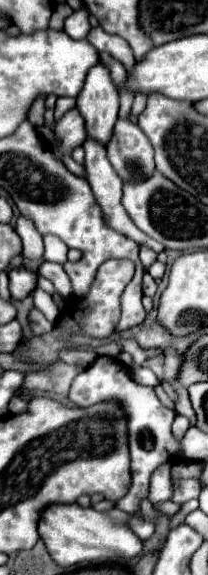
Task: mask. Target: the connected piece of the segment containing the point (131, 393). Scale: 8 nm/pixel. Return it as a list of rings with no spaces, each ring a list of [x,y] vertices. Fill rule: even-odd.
[[[96,357],[96,361],[84,369],[70,387],[68,399],[78,405],[78,407],[92,407],[94,403],[100,401],[116,401],[122,405],[128,417],[128,447],[130,447],[130,471],[132,471],[132,485],[128,493],[118,499],[118,509],[126,513],[136,513],[140,509],[140,501],[148,497],[148,487],[150,487],[150,477],[152,473],[166,461],[172,461],[174,455],[180,453],[180,443],[174,439],[170,433],[170,423],[174,421],[174,411],[166,409],[160,399],[156,397],[152,387],[138,385],[124,363],[120,363],[116,357]]]

